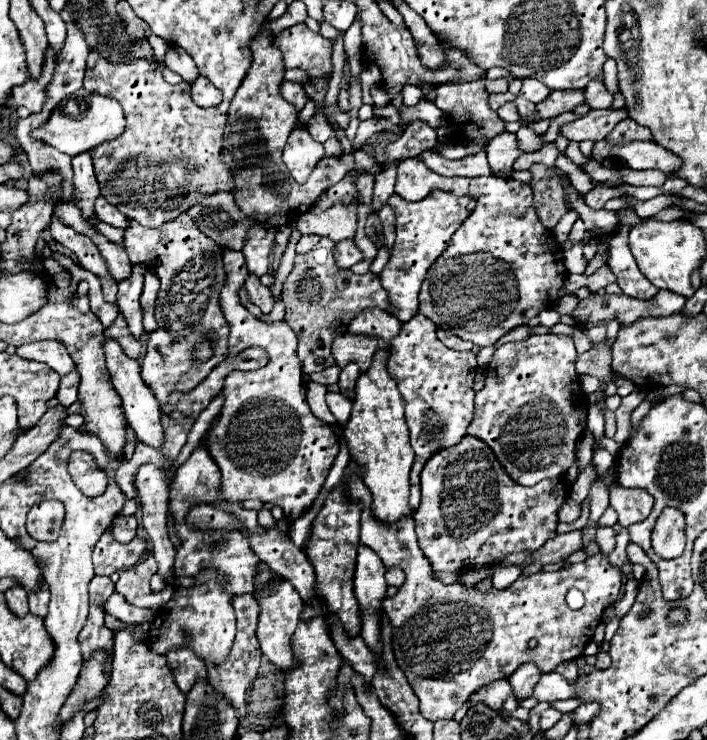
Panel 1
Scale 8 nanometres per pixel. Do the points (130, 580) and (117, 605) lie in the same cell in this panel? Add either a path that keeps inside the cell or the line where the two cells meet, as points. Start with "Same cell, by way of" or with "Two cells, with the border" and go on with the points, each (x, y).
Two cells, with the border (116, 591), (122, 594), (125, 600), (133, 606), (142, 609), (153, 608), (153, 610), (158, 611)

